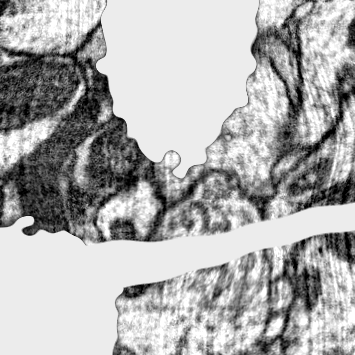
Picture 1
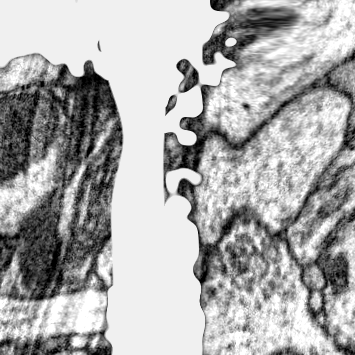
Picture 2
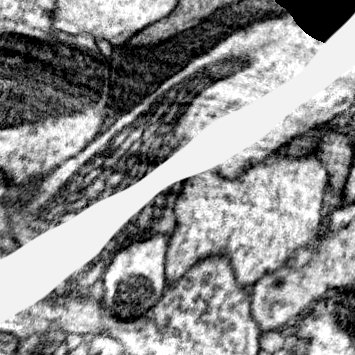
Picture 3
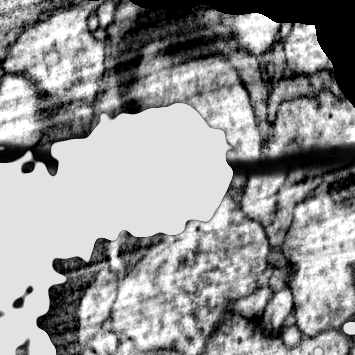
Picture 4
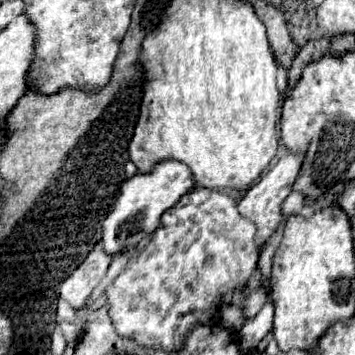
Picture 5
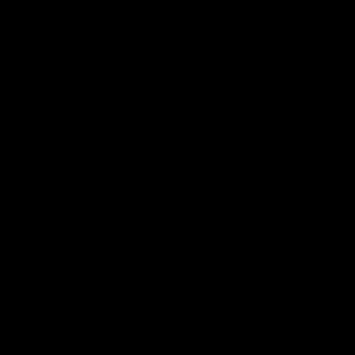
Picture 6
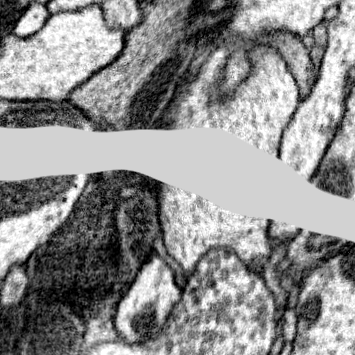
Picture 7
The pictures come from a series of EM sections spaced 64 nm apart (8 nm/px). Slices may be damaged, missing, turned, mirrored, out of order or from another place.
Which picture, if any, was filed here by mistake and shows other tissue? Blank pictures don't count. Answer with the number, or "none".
none

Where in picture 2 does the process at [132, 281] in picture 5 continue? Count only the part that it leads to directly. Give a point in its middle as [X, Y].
[258, 300]

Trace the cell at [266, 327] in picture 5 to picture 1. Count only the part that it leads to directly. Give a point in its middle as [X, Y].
[276, 327]

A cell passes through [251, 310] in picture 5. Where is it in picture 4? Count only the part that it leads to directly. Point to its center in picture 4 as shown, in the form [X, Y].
[278, 281]

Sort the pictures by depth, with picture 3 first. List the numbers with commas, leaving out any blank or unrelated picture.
3, 2, 1, 7, 4, 5

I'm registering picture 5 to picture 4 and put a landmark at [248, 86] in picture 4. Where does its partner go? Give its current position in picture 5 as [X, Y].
[274, 49]

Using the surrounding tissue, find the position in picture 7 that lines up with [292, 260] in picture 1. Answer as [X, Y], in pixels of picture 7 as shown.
[299, 294]

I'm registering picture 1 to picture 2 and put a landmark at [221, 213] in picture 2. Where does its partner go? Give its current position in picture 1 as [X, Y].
[192, 180]

